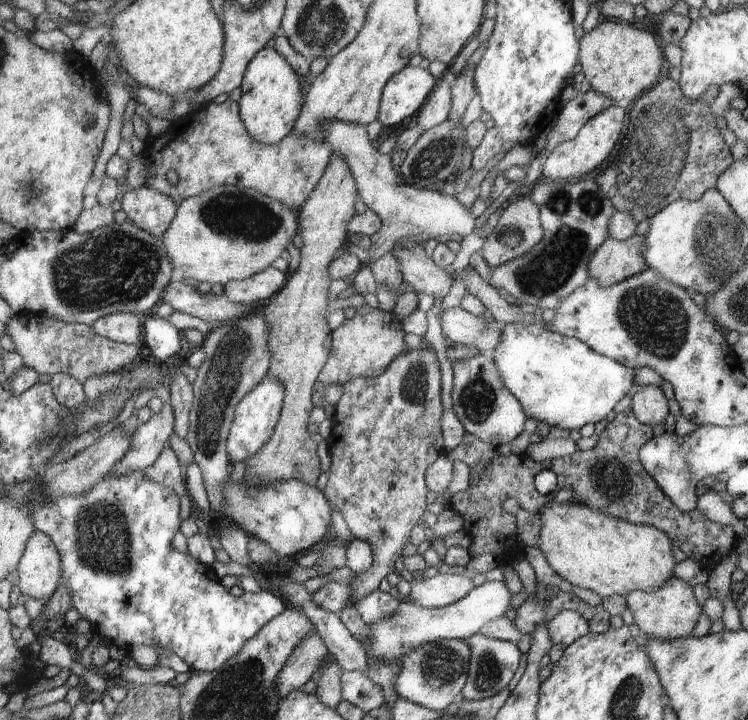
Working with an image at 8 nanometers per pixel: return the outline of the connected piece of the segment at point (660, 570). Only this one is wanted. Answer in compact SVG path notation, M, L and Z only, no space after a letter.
M576 502L555 503L539 510L542 526L541 543L538 548L544 553L550 568L572 586L580 586L596 592L601 598L612 595L626 596L632 591L651 593L658 591L675 574L676 560L672 554L672 540L667 533L650 525L637 525L609 517Z

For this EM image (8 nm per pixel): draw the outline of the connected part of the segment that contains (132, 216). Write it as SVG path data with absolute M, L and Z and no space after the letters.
M146 185L127 191L122 196L121 209L128 215L130 222L159 238L170 227L172 219L178 214L176 212L176 203L171 197Z

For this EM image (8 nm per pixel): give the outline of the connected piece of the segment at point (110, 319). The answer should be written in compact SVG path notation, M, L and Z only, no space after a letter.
M112 313L95 320L91 327L97 335L119 343L139 344L138 338L142 336L142 322L137 313Z

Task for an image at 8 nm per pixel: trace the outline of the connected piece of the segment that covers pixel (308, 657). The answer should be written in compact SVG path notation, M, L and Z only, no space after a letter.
M317 631L302 640L278 676L276 686L279 697L287 697L292 691L302 688L326 656L329 656L327 645L324 644L323 637L318 636Z

